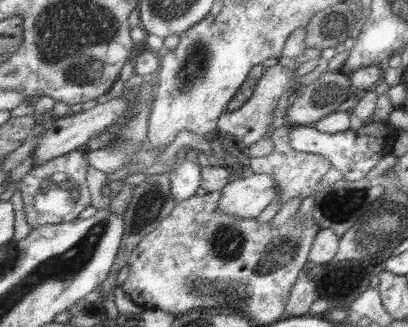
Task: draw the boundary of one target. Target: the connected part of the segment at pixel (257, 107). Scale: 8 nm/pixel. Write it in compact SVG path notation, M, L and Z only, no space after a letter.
M279 64L266 68L259 83L253 90L252 97L239 109L232 112L225 110L218 116L217 131L228 133L235 142L242 141L247 147L250 144L256 143L258 139L265 135L266 131L269 131L268 127L270 127L274 118L273 110L276 108L280 96L282 96L288 88L288 83L290 82L290 78L292 78L293 72L294 69L292 69L292 67L286 68Z

